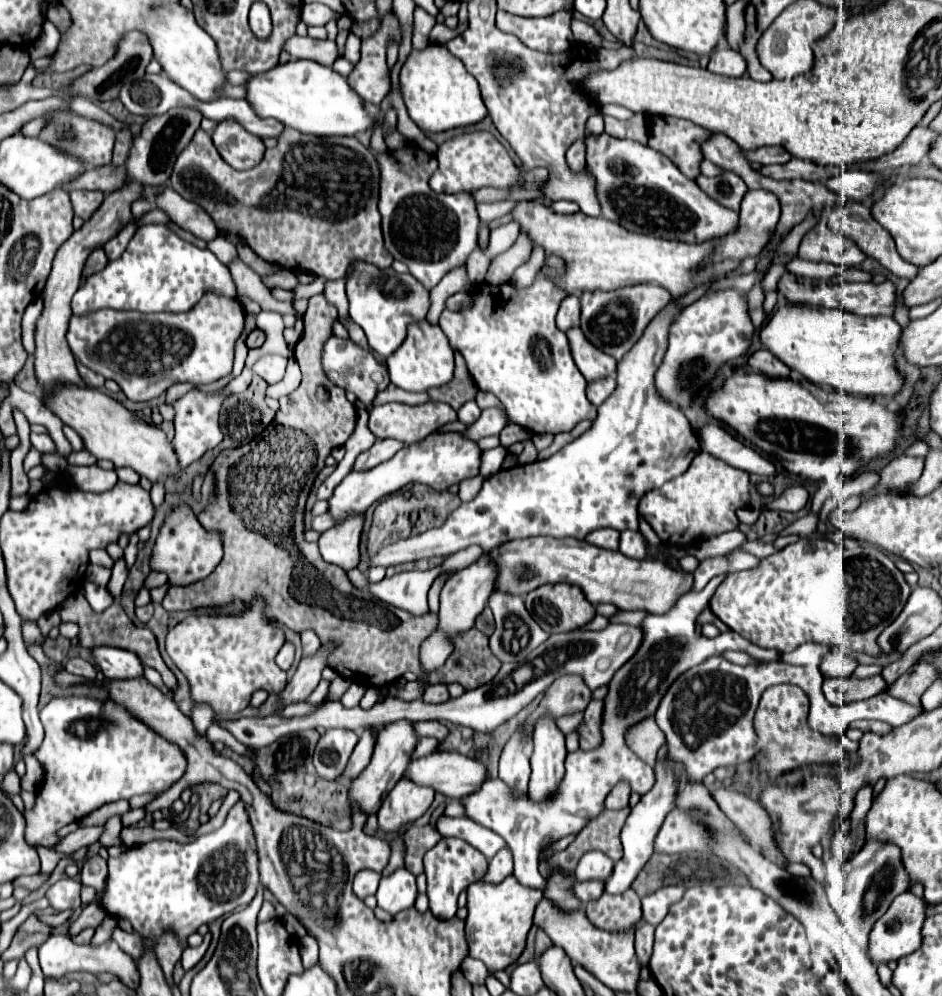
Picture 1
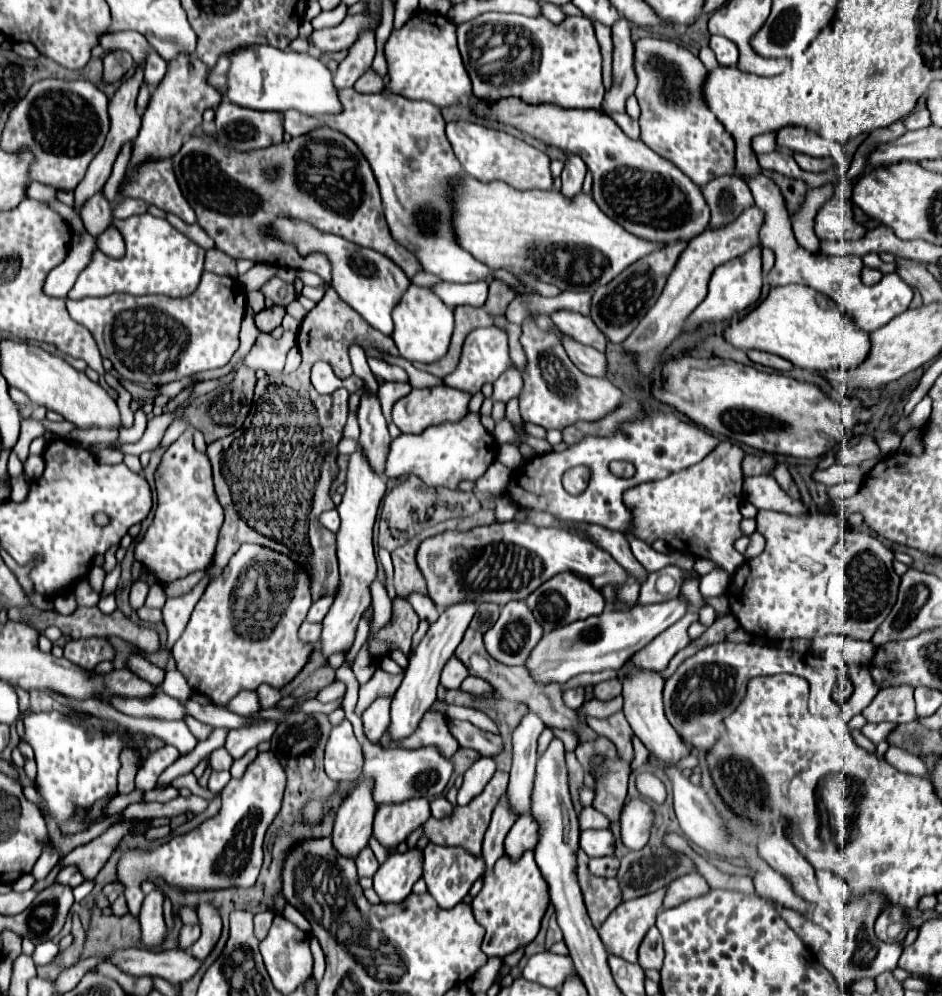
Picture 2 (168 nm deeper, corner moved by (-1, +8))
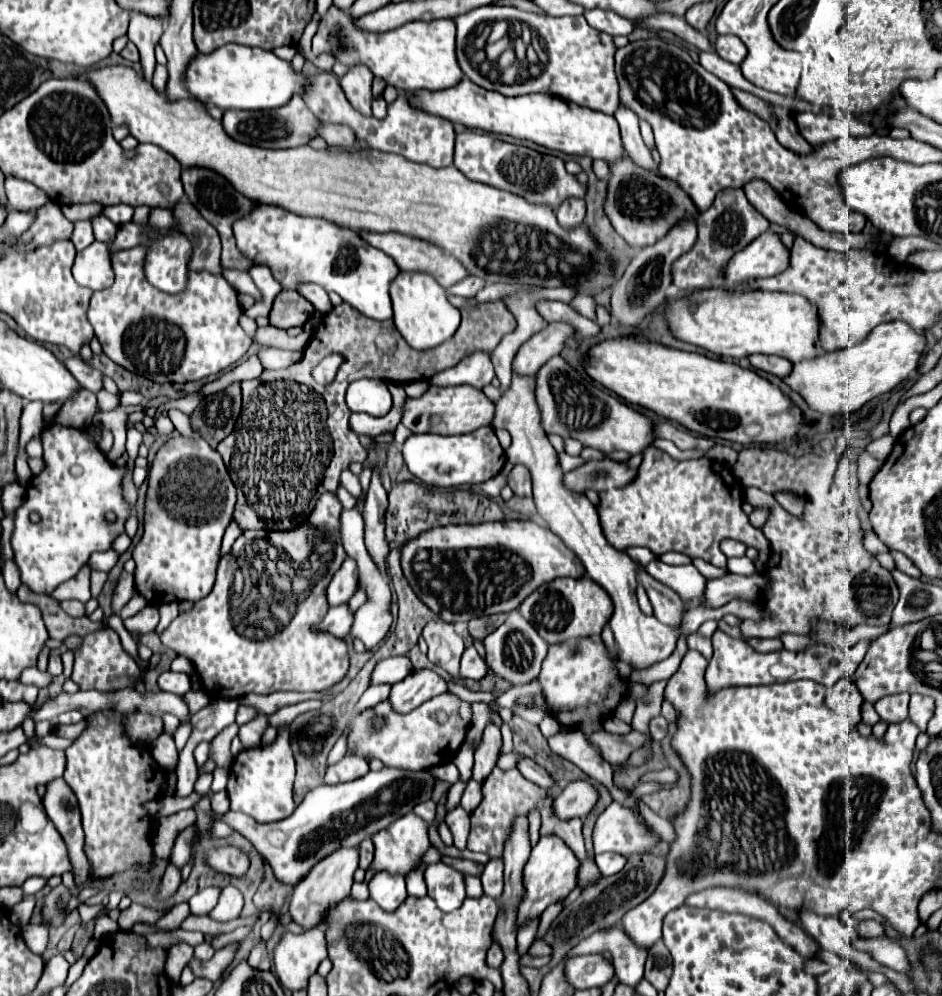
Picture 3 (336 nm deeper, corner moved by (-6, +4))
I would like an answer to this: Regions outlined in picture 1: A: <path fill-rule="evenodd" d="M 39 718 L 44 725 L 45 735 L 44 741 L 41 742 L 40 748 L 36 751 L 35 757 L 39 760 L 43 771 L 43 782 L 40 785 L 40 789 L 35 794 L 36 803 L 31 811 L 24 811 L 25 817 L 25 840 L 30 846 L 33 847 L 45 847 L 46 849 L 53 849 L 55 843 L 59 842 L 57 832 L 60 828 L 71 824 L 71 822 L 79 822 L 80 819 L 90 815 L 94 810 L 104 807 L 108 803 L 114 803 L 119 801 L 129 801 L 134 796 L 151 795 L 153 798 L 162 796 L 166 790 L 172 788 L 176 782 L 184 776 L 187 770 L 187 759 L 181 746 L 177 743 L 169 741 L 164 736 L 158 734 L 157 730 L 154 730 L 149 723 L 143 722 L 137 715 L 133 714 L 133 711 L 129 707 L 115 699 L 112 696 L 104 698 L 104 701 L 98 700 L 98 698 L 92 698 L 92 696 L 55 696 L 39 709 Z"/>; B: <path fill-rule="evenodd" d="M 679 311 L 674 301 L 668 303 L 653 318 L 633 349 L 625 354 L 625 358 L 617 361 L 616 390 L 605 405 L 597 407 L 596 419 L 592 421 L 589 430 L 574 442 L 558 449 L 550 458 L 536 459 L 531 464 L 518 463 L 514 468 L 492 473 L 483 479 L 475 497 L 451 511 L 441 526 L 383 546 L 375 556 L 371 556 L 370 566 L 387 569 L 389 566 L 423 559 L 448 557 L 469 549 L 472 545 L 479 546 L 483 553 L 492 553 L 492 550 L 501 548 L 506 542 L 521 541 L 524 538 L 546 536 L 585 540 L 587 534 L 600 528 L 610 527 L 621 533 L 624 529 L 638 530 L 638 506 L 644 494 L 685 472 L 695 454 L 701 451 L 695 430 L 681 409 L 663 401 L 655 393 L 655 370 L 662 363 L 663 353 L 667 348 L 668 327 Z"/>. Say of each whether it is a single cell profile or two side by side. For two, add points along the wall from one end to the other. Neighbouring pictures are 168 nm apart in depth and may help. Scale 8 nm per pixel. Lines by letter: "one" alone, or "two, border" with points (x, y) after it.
A: one
B: one

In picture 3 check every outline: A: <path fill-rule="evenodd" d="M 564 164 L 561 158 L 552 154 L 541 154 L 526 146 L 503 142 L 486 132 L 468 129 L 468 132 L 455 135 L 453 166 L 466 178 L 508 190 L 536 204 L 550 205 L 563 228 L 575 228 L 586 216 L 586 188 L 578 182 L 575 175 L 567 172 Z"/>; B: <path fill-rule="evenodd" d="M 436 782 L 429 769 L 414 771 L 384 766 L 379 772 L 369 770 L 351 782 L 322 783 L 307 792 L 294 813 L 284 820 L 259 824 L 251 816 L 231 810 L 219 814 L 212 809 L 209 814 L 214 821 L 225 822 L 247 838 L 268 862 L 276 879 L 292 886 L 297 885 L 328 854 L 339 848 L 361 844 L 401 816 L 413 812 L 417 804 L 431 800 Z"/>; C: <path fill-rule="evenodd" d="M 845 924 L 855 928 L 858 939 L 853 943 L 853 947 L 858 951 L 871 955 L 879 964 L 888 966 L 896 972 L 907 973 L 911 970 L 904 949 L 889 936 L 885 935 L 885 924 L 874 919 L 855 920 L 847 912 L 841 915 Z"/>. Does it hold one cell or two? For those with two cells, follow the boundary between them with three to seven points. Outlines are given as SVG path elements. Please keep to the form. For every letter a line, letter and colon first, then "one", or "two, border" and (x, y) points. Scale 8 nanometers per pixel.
A: two, border (584, 198), (569, 196), (554, 210)
B: one
C: two, border (885, 935), (871, 937), (858, 938)

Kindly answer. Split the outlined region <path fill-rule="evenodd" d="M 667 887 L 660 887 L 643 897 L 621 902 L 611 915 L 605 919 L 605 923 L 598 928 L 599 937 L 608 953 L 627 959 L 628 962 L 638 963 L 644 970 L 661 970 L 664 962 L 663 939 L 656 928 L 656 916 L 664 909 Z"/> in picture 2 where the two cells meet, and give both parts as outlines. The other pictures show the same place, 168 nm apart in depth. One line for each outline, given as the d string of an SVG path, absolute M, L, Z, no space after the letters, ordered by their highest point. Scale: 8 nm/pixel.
M660 887L643 897L621 902L611 915L605 919L605 923L598 928L599 937L608 953L627 959L628 962L638 963L638 948L651 927L656 927L656 916L664 909L664 898L666 898L667 887Z
M651 927L638 948L638 964L644 970L661 970L664 962L663 939L656 927Z

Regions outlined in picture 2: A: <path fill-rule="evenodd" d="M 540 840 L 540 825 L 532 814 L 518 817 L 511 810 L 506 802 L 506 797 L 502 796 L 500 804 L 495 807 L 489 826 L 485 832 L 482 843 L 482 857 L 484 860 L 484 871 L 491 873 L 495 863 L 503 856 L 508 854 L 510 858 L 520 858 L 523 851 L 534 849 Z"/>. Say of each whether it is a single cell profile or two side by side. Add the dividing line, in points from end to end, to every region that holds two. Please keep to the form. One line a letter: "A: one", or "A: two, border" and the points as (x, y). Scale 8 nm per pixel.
A: two, border (518, 817), (507, 831), (503, 840), (505, 852)

